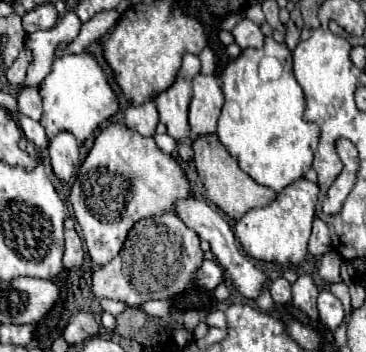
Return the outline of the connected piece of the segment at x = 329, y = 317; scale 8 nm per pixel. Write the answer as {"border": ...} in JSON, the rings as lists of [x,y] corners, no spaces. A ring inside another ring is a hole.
{"border":[[[330,290],[320,292],[320,296],[318,296],[318,312],[320,312],[320,320],[330,330],[336,330],[342,324],[342,320],[344,320],[342,304]]]}

